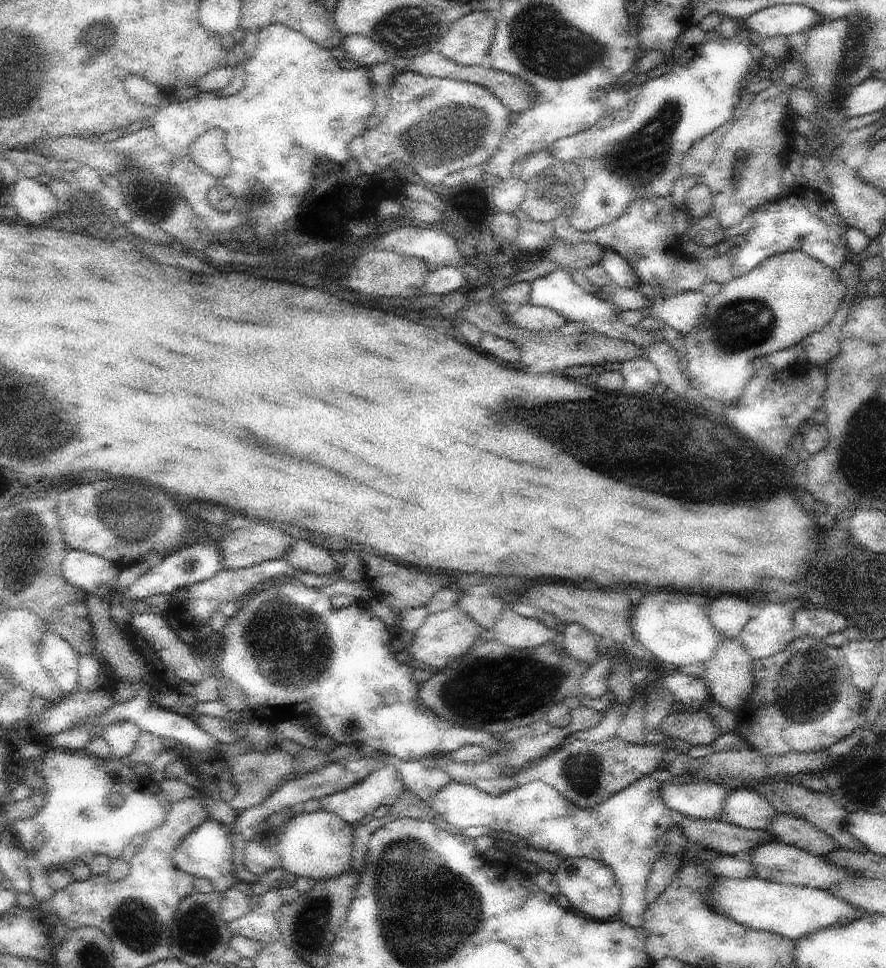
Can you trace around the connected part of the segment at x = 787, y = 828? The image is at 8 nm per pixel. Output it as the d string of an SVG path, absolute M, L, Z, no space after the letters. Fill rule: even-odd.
M776 813L769 828L765 829L778 841L797 846L819 857L825 858L839 847L831 836L792 813Z

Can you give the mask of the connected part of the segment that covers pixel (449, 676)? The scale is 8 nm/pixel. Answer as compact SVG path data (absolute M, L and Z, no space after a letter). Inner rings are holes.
M499 640L479 642L460 659L444 670L436 671L427 681L419 684L419 695L424 705L442 718L466 728L484 729L495 735L510 728L525 727L544 718L555 704L563 703L566 697L582 698L580 686L584 674L591 664L575 659L566 649L556 651L554 642L541 644L536 648L514 650Z

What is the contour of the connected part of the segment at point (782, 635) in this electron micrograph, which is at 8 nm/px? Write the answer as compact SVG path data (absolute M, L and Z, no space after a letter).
M782 604L755 611L738 638L754 662L782 652L797 637L792 612Z

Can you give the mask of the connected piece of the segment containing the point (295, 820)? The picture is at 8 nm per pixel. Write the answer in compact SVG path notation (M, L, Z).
M320 809L317 812L302 812L290 818L279 838L276 850L288 872L306 876L312 880L331 879L351 870L353 865L353 840L355 827L340 816Z

